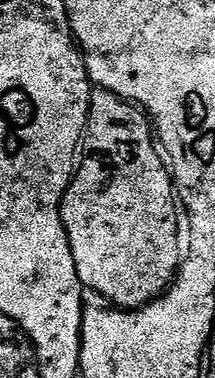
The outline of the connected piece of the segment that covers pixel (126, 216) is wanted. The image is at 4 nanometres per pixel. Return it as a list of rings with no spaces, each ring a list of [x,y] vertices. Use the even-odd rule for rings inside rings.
[[[98,87],[91,90],[91,110],[87,116],[87,130],[83,132],[81,142],[81,156],[77,161],[77,168],[72,176],[71,182],[67,185],[67,190],[63,196],[63,202],[59,205],[59,213],[63,217],[63,226],[69,239],[69,247],[73,251],[73,263],[77,267],[79,282],[84,290],[100,293],[104,297],[104,302],[120,309],[142,309],[151,301],[156,301],[171,288],[172,281],[175,280],[179,266],[181,264],[181,252],[179,253],[179,213],[180,206],[177,204],[177,190],[171,175],[168,162],[157,144],[157,134],[153,128],[153,122],[146,113],[137,105],[113,95],[113,91],[100,89]]]

